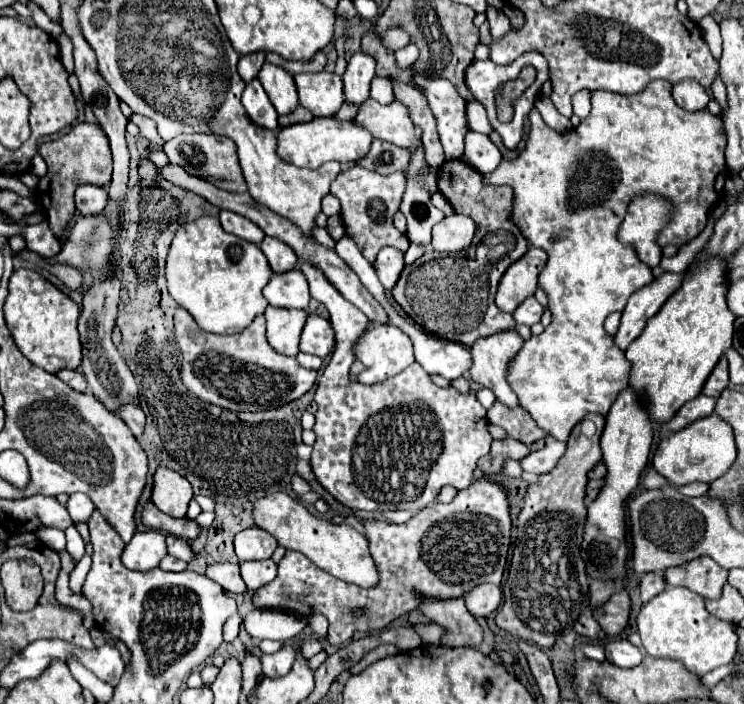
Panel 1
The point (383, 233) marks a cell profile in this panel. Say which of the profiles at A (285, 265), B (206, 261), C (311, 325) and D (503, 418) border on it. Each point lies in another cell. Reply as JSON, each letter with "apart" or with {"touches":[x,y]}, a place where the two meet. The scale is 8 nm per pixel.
{"A":"apart","B":"apart","C":"apart","D":"apart"}

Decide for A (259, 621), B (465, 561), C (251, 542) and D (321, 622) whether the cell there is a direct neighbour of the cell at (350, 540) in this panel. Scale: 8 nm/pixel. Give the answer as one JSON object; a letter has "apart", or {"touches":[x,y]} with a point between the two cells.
{"A":"apart","B":{"touches":[340,578]},"C":{"touches":[268,532]},"D":"apart"}

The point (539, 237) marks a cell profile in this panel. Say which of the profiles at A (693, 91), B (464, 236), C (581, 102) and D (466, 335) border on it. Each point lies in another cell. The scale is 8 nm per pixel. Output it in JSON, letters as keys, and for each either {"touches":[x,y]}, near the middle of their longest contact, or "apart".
{"A":{"touches":[682,106]},"B":"apart","C":{"touches":[590,107]},"D":{"touches":[512,206]}}

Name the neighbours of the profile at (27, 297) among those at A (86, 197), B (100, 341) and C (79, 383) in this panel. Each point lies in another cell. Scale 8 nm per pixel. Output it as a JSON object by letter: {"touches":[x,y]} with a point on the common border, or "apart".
{"A":"apart","B":{"touches":[79,337]},"C":{"touches":[66,368]}}

